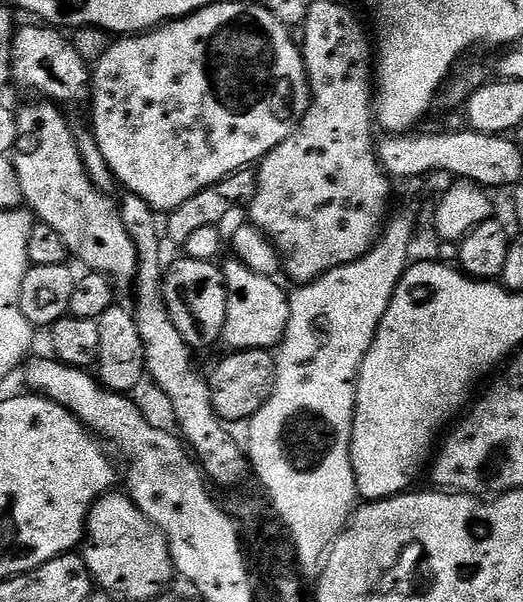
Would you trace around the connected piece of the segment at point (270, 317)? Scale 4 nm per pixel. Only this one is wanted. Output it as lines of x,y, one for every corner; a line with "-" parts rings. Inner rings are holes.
230,257
229,263
223,266
227,292
227,316
226,323
223,326
221,339
233,352
243,350
267,350
272,351
280,347
281,341
285,339
287,324
289,323
289,294
280,286
280,281
259,276
259,272
251,272
238,258

